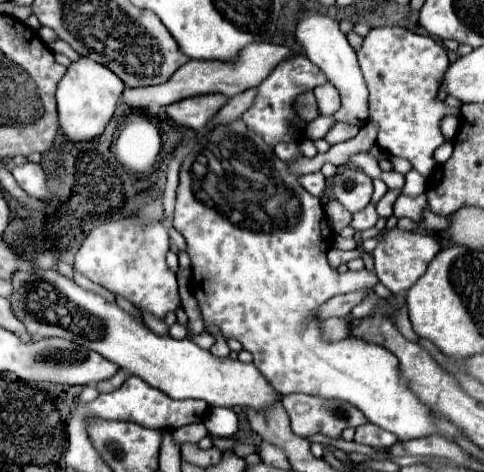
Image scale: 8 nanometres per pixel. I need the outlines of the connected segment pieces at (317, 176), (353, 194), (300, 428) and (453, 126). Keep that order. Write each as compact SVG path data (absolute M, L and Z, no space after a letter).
M315 171L315 173L307 173L307 175L301 175L299 177L299 183L315 197L321 197L323 191L325 191L325 177L323 173Z
M339 169L333 177L333 197L351 213L365 209L371 201L373 183L359 169Z
M303 393L283 397L283 407L289 413L291 429L299 437L325 435L341 439L341 431L367 423L367 419L353 405L343 401L327 401Z
M447 115L445 119L441 119L441 133L445 135L445 139L453 139L457 129L459 129L459 117Z

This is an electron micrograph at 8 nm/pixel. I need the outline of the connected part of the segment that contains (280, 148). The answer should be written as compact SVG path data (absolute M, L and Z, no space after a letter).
M277 143L275 147L275 155L287 163L295 161L301 157L301 151L299 151L299 143Z

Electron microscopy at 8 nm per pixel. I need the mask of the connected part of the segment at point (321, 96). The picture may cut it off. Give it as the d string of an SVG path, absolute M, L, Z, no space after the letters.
M331 83L315 87L313 93L317 99L319 115L333 115L333 111L337 111L337 107L341 107L341 99L337 95L337 89Z

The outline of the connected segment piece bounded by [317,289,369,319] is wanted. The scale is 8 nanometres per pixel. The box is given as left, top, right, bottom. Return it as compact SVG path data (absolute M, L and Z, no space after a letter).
M361 289L361 291L347 293L347 295L337 295L331 301L327 301L323 307L319 307L317 315L319 315L319 319L349 315L353 307L367 297L367 293L369 293L367 289Z

